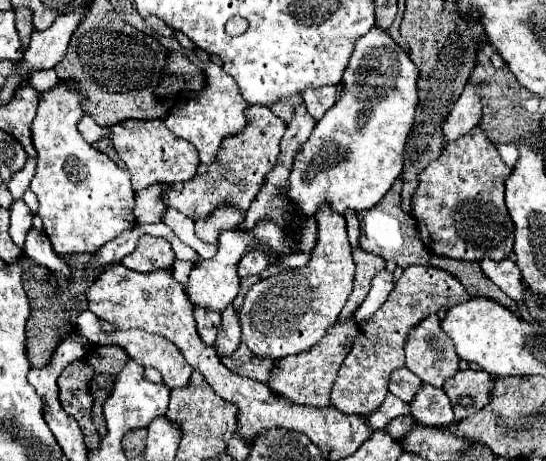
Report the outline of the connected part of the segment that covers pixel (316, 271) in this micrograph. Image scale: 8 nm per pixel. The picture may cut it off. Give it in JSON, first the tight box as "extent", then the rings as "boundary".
{"extent":[240,204,354,358],"boundary":[[[322,204],[316,212],[318,244],[312,260],[294,270],[282,270],[266,280],[256,282],[240,308],[242,342],[260,358],[284,358],[308,352],[324,332],[338,320],[352,290],[354,262],[346,234],[344,216],[336,216],[332,204]]]}

